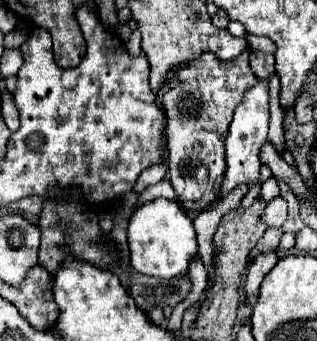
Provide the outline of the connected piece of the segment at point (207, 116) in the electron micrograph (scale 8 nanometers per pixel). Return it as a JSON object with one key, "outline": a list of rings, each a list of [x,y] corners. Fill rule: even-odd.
{"outline":[[[203,52],[195,62],[169,70],[157,100],[167,118],[167,168],[169,182],[181,204],[191,212],[209,208],[219,194],[225,174],[225,136],[243,92],[255,86],[249,52],[235,56],[231,62],[219,62],[215,54]]]}

